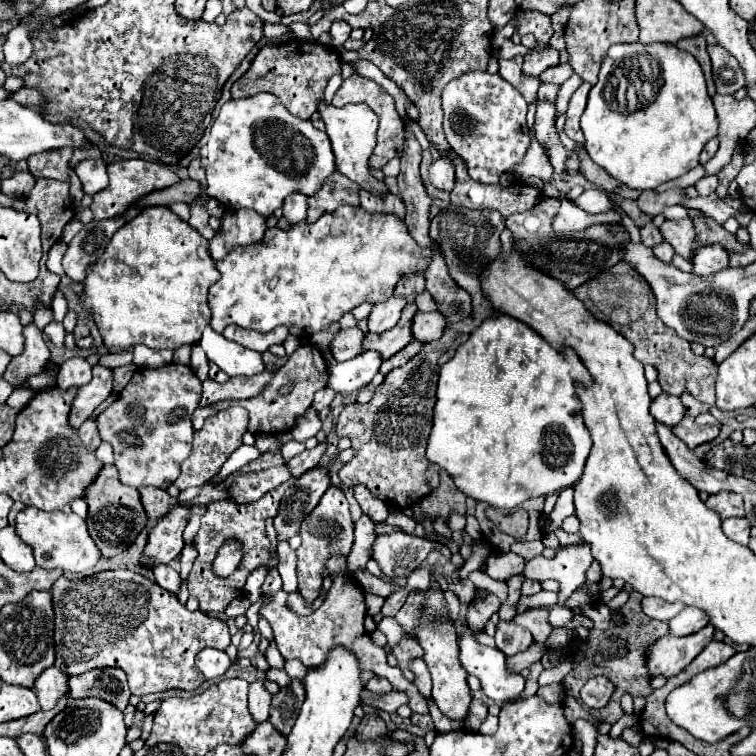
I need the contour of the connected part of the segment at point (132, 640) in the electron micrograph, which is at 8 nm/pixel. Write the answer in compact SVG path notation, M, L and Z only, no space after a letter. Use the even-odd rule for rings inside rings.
M130 570L98 572L82 580L68 580L60 576L54 582L52 596L56 612L56 628L54 628L56 668L60 668L62 674L66 676L78 676L92 668L110 668L110 666L122 668L126 672L128 686L136 696L146 696L172 688L196 690L206 680L194 664L196 654L204 648L226 650L230 644L226 622L202 614L200 610L190 612L184 604L178 602L176 594L166 592L156 582Z

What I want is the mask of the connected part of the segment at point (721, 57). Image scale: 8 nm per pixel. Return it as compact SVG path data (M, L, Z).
M714 44L714 46L708 46L708 54L712 60L712 72L714 72L714 82L716 82L718 94L734 94L734 92L746 88L744 72L742 72L738 60L730 52L726 52L722 46Z

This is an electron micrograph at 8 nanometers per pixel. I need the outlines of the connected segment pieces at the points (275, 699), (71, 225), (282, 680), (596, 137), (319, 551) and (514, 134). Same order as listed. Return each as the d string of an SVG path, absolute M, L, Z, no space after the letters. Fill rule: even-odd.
M292 680L288 688L280 688L280 692L272 696L268 722L282 736L288 736L294 726L294 720L298 718L302 702L304 702L304 686L300 680Z
M76 218L72 219L64 228L61 240L65 243L70 243L72 238L83 228L83 224Z
M270 668L265 674L267 680L276 682L280 687L287 687L290 684L284 669Z
M634 42L634 44L616 44L616 46L610 46L606 58L602 60L602 66L600 66L600 74L598 74L598 82L592 86L590 90L590 96L588 96L588 106L580 118L580 128L584 132L584 138L586 138L586 152L588 156L598 164L602 166L612 178L616 178L618 182L626 184L628 188L634 188L634 190L652 190L668 180L674 180L674 178L680 178L684 176L688 170L696 168L698 166L698 156L704 148L704 144L710 140L710 138L716 138L718 136L718 118L716 118L716 112L714 112L714 106L712 106L712 98L708 96L706 92L706 80L704 80L704 72L700 68L700 64L694 60L694 56L690 56L690 52L684 52L672 44L640 44L640 42Z
M330 486L326 490L326 494L320 498L318 506L302 520L298 534L302 536L302 544L296 550L296 556L298 556L298 564L296 564L298 592L304 596L306 606L312 606L312 602L322 592L322 572L326 570L326 560L334 554L348 556L350 548L354 544L354 522L352 522L350 510L348 510L346 496L338 486Z
M466 72L458 78L454 78L442 92L442 110L444 110L444 134L450 144L450 148L464 160L468 168L468 176L482 184L496 184L500 176L508 170L512 170L522 156L528 150L530 134L526 126L526 110L528 104L522 98L518 90L510 82L506 82L500 74L488 74L488 72Z

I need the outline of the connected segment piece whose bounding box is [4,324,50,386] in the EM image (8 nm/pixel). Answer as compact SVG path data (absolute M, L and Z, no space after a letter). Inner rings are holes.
M28 324L22 334L24 334L24 352L20 356L12 358L10 368L6 372L6 374L12 372L14 378L4 378L12 386L26 384L26 380L30 376L40 374L44 370L48 358L50 358L50 352L48 352L48 346L44 342L44 336L34 324ZM14 370L16 370L16 374L14 374Z

